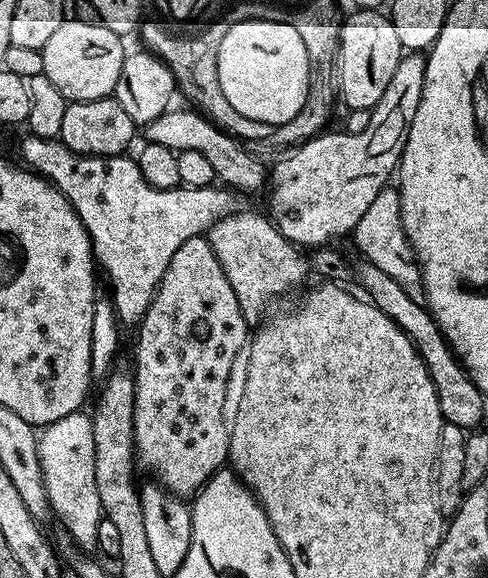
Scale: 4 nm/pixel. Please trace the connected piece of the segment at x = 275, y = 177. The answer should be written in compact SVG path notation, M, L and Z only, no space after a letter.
M420 54L401 55L398 66L390 78L382 98L371 108L370 124L366 130L358 133L325 131L293 147L276 165L270 168L270 183L267 185L267 215L278 231L290 243L311 250L317 246L328 246L339 236L347 237L362 222L362 214L374 203L378 190L389 187L391 178L400 167L400 155L404 152L404 143L410 130L410 122L414 122L414 114L418 110L418 102L422 102L422 86L426 78L427 59Z

